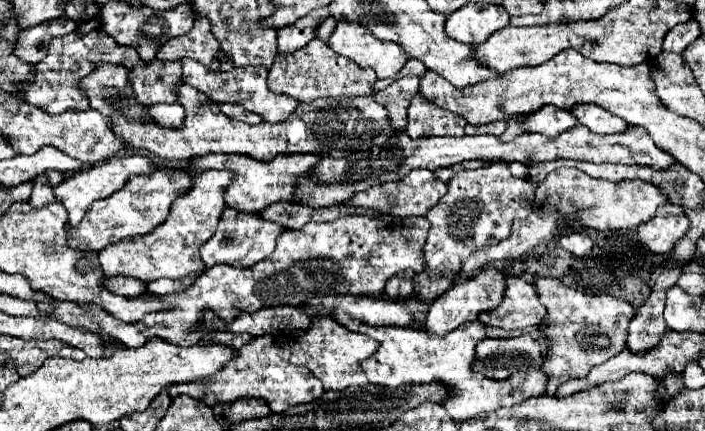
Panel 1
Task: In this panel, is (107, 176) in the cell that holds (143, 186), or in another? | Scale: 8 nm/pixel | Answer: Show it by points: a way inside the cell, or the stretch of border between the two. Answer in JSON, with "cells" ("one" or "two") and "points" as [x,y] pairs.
{"cells":"two","points":[[80,224],[88,208],[92,206],[93,201],[106,199],[113,195],[113,193],[120,191],[132,176],[149,176],[161,168]]}

